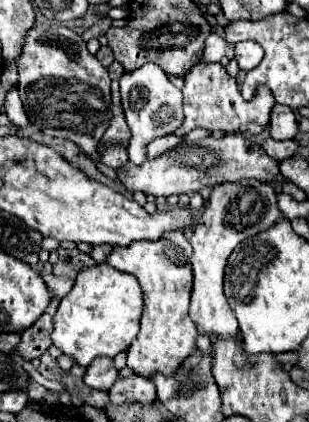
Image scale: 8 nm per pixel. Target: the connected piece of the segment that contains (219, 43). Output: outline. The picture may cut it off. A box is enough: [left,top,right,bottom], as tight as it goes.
[199,32,227,64]

